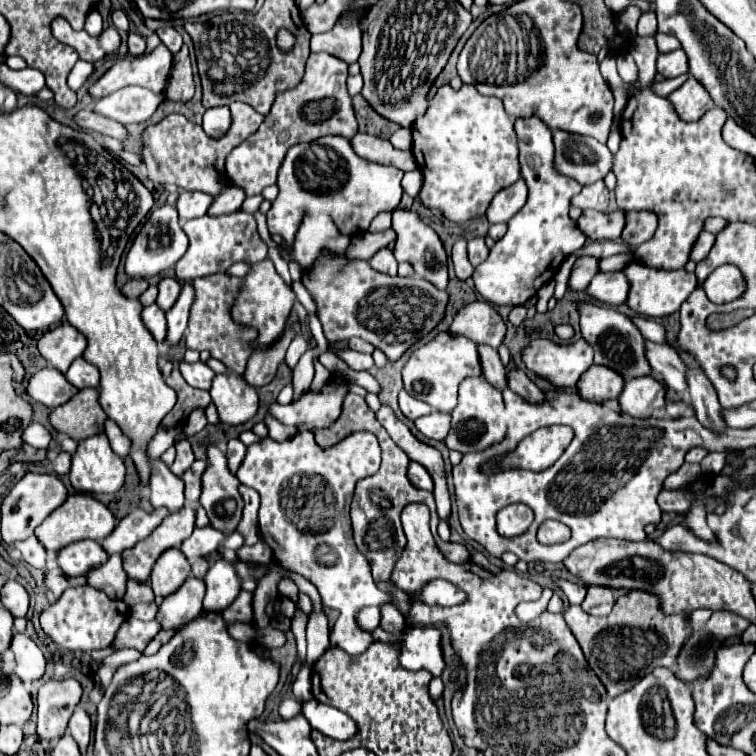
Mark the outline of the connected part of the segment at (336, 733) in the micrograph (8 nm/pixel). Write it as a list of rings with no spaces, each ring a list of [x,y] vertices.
[[[315,699],[303,703],[303,715],[307,717],[307,721],[311,723],[313,729],[321,731],[323,735],[327,735],[331,739],[347,741],[357,735],[355,721],[347,713],[343,713],[331,705],[323,705]]]

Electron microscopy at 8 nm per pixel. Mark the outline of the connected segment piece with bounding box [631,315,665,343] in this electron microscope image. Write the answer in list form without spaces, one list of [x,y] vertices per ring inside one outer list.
[[[631,317],[633,325],[641,331],[641,335],[649,341],[655,341],[655,343],[665,343],[665,331],[663,331],[663,325],[659,325],[657,321],[653,319],[645,319],[645,317]]]

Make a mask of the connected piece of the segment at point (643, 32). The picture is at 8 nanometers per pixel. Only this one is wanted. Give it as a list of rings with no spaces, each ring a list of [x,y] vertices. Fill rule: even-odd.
[[[651,9],[641,15],[639,25],[637,25],[637,35],[647,37],[647,35],[655,35],[655,33],[657,33],[657,17],[655,17],[655,9]]]

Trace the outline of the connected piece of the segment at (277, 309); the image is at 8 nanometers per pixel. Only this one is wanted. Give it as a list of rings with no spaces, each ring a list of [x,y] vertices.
[[[265,259],[263,263],[255,263],[255,267],[251,267],[249,275],[243,277],[243,293],[239,295],[239,299],[233,305],[233,319],[243,325],[257,327],[259,339],[255,341],[255,347],[271,345],[275,339],[281,337],[295,301],[297,301],[297,297],[291,289],[291,285],[287,285],[281,279],[281,275],[275,271],[273,263],[269,259]]]

